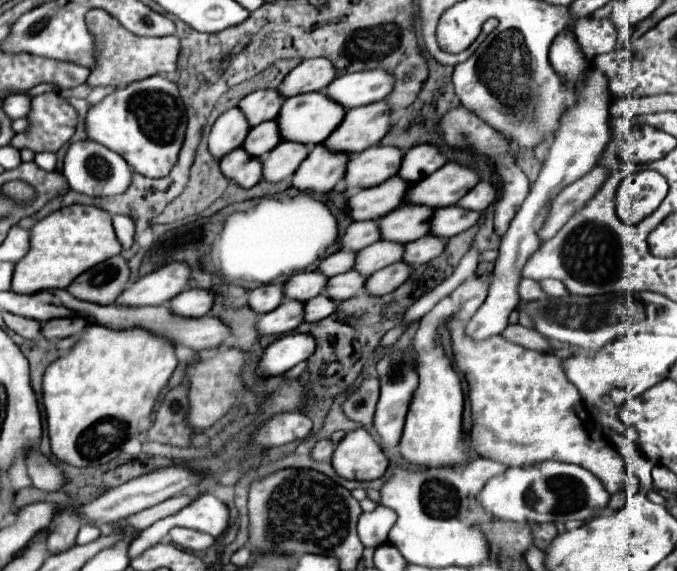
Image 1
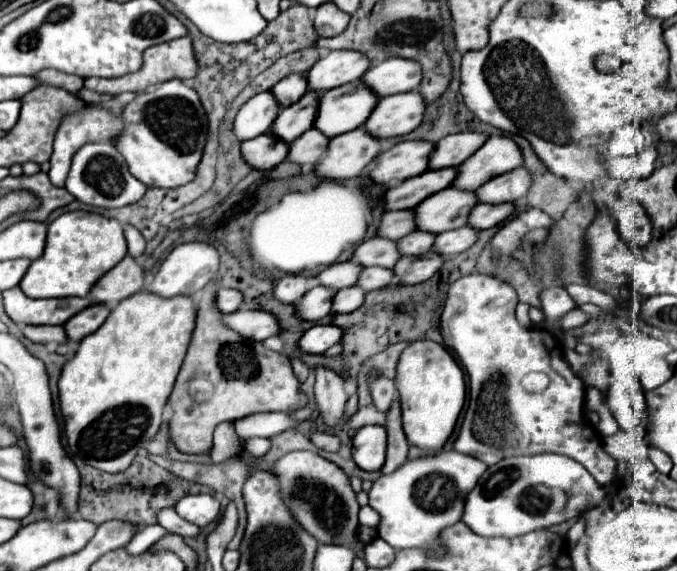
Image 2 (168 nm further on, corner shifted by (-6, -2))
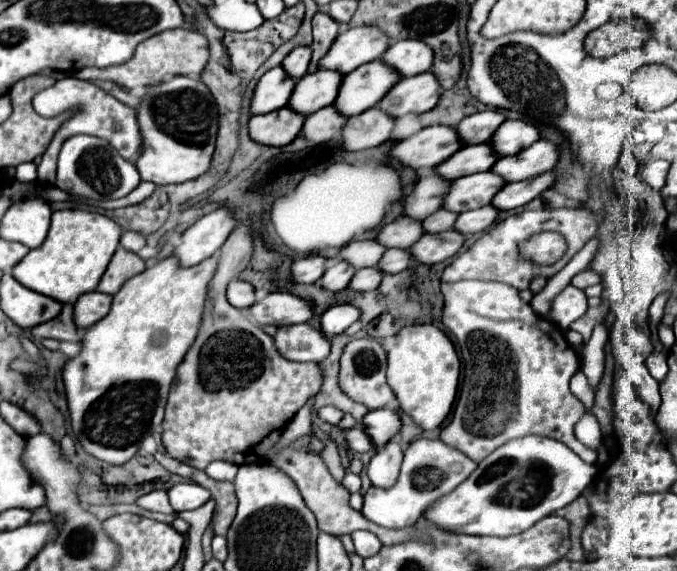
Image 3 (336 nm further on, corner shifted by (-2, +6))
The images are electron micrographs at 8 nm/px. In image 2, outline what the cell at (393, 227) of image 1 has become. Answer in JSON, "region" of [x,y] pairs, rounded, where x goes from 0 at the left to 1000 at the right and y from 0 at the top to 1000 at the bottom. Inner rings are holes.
{"region":[[[679,329],[650,333],[612,364],[617,403],[650,410],[659,403],[679,399],[691,392],[694,368],[703,357],[706,357],[703,336]]]}

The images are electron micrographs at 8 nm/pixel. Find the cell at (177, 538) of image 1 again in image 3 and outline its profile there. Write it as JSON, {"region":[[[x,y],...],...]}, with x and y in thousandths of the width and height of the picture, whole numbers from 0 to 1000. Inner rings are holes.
{"region":[[[230,858],[230,862],[222,862],[222,865],[213,865],[204,872],[201,879],[204,886],[210,886],[213,893],[222,893],[222,897],[239,897],[239,900],[257,900],[251,879],[248,879],[248,869],[242,858]]]}

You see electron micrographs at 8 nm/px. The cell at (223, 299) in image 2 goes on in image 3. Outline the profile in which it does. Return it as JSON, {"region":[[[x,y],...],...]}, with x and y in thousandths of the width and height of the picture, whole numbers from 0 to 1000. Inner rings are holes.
{"region":[[[346,490],[337,497],[337,511],[334,522],[343,536],[349,539],[366,539],[375,532],[375,504],[366,494],[357,490]]]}

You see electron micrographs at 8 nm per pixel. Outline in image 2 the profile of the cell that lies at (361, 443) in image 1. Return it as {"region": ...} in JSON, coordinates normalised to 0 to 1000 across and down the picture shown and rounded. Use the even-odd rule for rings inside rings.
{"region":[[[549,743],[538,746],[520,767],[520,802],[529,820],[552,827],[561,823],[570,799],[570,750]]]}

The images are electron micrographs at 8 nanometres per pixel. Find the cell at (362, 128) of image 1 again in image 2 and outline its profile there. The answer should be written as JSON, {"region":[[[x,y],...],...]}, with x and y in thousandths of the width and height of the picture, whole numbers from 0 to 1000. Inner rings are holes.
{"region":[[[617,158],[567,168],[541,210],[538,224],[544,224],[549,238],[561,238],[561,245],[594,238],[620,221],[626,193],[629,179]]]}

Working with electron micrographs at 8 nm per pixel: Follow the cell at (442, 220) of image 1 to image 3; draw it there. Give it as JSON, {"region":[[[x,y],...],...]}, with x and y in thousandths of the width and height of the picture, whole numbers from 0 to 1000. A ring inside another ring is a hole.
{"region":[[[806,301],[798,305],[786,315],[774,315],[774,319],[759,319],[759,322],[747,322],[744,329],[739,329],[739,336],[733,336],[733,343],[727,347],[727,361],[733,361],[736,368],[759,368],[765,361],[780,357],[783,350],[789,350],[798,336],[809,333],[818,319],[821,305],[818,301]]]}

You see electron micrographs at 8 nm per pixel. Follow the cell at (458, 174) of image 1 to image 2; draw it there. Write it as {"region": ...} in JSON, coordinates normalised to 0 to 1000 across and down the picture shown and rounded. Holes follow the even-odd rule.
{"region":[[[724,238],[709,263],[679,287],[679,312],[674,312],[674,322],[668,326],[706,333],[724,312],[753,301],[771,287],[771,263],[753,238]]]}

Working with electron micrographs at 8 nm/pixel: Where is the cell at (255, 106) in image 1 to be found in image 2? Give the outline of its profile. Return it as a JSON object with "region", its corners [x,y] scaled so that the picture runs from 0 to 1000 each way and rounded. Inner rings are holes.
{"region":[[[428,130],[419,140],[414,140],[414,147],[408,147],[402,154],[405,168],[411,172],[414,186],[425,186],[434,182],[437,175],[443,175],[443,168],[455,158],[455,140],[452,130]]]}

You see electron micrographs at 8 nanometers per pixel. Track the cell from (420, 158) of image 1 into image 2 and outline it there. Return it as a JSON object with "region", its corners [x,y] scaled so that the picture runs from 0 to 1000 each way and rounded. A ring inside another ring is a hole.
{"region":[[[677,231],[677,235],[665,235],[665,238],[653,242],[650,249],[644,249],[644,266],[638,270],[635,298],[679,291],[718,245],[721,245],[721,235],[715,235],[715,231]]]}

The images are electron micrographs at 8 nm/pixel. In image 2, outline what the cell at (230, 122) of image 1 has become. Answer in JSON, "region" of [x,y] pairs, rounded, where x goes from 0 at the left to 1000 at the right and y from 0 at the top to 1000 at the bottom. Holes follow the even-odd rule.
{"region":[[[399,158],[384,161],[355,189],[346,210],[346,235],[352,238],[352,245],[384,238],[402,224],[402,214],[408,210],[411,196],[414,182],[405,165]]]}

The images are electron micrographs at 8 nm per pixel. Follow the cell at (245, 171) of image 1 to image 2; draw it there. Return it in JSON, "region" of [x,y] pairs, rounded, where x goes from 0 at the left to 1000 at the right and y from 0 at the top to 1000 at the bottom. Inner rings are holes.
{"region":[[[393,231],[372,245],[360,245],[357,266],[360,266],[360,280],[366,280],[372,294],[402,298],[425,273],[425,249]]]}

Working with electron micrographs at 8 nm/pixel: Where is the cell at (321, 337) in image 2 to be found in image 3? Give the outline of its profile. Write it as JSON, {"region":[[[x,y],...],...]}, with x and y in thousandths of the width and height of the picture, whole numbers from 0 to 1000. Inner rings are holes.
{"region":[[[517,532],[490,536],[490,539],[484,539],[473,553],[473,574],[476,574],[476,581],[482,588],[496,588],[496,585],[505,585],[529,557],[532,557],[532,543],[523,539],[523,536],[517,536]]]}

